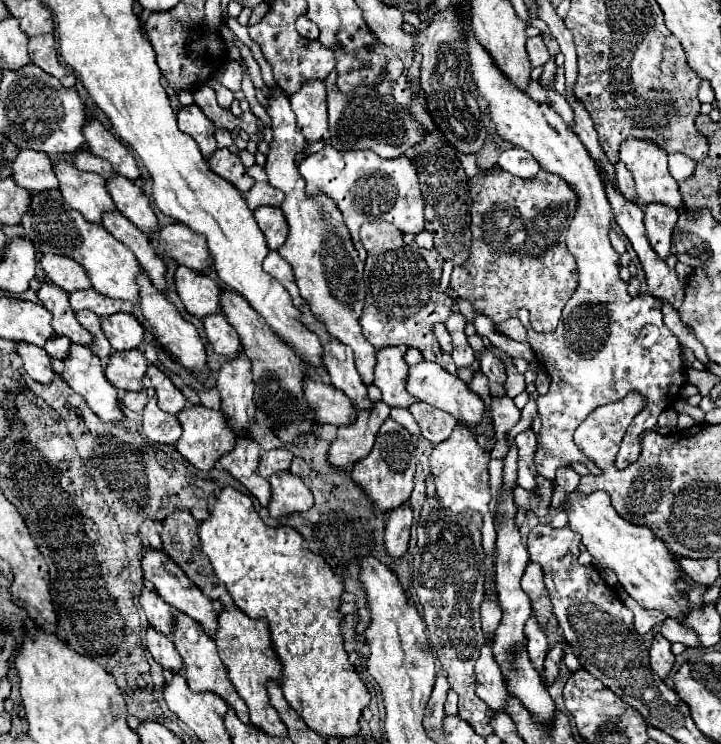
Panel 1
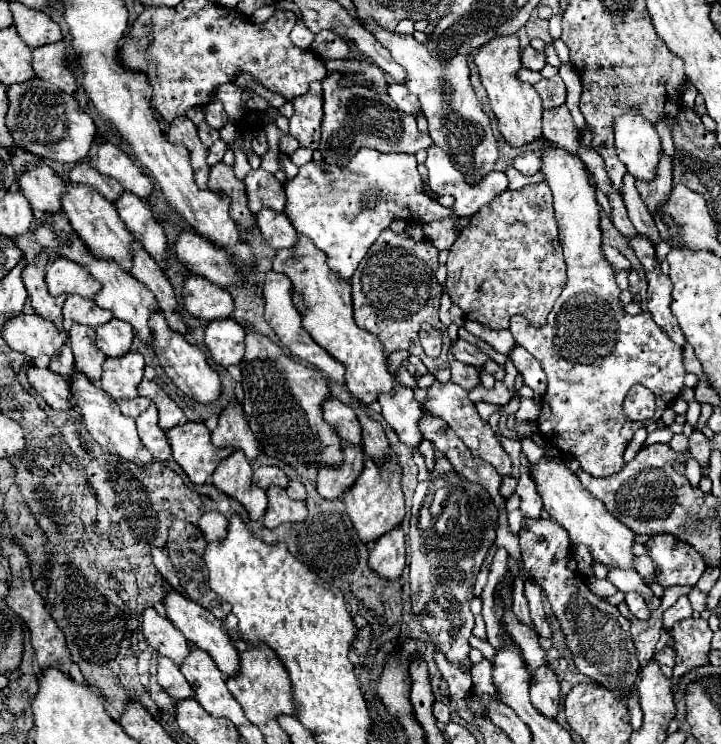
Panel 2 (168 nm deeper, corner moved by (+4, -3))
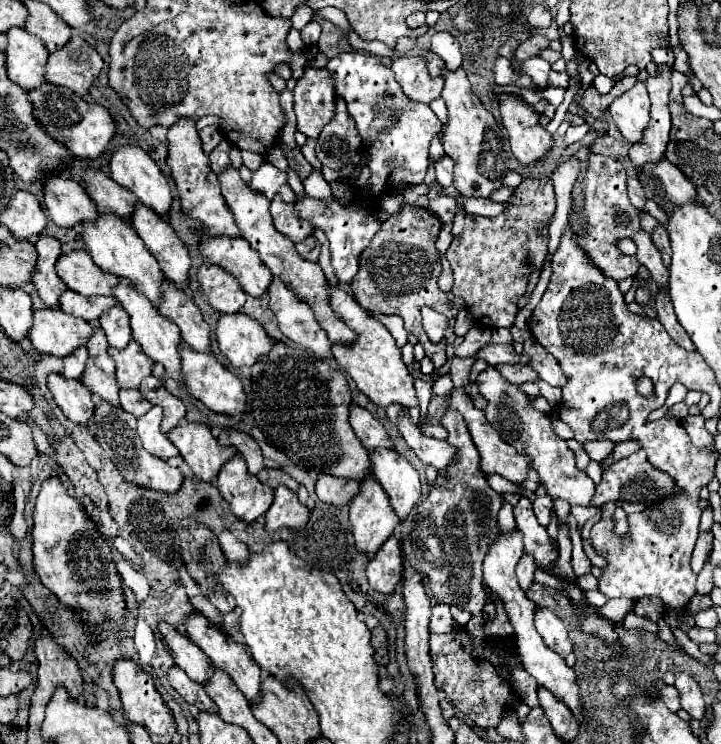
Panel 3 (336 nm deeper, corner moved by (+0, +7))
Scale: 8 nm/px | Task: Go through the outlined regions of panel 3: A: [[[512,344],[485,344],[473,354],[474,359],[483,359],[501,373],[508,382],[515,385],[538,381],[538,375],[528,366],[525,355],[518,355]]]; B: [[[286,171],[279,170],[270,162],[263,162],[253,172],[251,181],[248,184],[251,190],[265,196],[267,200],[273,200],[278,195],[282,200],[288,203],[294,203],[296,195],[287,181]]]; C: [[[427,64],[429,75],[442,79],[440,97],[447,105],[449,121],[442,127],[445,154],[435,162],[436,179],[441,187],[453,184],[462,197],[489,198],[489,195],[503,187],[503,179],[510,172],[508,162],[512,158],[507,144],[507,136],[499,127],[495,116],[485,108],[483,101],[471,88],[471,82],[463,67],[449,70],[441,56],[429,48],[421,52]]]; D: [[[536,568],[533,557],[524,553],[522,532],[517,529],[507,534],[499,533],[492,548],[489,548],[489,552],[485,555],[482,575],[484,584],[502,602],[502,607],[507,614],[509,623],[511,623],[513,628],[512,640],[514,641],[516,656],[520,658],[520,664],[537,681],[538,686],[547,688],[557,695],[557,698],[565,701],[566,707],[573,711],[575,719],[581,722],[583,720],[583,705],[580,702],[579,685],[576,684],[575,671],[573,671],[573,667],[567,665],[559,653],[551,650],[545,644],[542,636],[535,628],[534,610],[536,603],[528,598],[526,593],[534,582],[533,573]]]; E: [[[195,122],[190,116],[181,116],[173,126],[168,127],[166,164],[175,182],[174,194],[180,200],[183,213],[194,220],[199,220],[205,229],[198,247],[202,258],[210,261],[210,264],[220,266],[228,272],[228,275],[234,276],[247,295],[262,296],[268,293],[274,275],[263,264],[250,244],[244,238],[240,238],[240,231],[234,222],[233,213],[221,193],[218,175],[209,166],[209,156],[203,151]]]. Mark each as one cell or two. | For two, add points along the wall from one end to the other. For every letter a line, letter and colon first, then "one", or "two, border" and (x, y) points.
A: two, border (527, 363), (502, 362), (494, 367)
B: one
C: two, border (445, 154), (454, 162), (452, 183)
D: two, border (523, 552), (516, 563), (515, 575), (518, 586), (525, 593)
E: two, border (205, 231), (211, 235), (239, 237)

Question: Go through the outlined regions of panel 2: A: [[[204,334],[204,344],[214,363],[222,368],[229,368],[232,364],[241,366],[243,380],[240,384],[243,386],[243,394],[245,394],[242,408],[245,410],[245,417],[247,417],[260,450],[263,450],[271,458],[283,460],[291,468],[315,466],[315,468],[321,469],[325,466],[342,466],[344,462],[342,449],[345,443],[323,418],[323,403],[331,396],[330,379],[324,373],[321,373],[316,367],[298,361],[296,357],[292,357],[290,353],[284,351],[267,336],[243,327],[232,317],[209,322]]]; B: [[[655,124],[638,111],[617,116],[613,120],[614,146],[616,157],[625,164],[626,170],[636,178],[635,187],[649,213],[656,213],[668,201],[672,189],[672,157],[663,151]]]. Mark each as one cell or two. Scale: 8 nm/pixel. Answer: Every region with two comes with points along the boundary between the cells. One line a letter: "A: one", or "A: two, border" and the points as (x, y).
A: two, border (246, 328), (244, 336), (245, 348), (240, 365)
B: two, border (662, 149), (655, 168), (655, 176), (648, 181), (636, 181)

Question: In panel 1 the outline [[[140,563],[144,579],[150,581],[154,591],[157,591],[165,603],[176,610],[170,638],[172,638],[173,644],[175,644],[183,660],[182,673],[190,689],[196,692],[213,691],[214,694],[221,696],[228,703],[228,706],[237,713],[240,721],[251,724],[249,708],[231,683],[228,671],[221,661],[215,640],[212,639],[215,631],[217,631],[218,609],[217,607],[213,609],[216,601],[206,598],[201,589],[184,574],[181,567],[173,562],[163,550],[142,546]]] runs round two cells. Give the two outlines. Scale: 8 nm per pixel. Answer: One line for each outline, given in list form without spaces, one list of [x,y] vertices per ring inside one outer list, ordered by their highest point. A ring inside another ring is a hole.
[[[142,546],[140,563],[144,579],[153,584],[154,591],[161,595],[165,603],[169,604],[170,607],[174,607],[176,612],[184,613],[184,615],[195,619],[197,624],[201,624],[203,630],[209,634],[209,637],[213,638],[215,631],[217,631],[218,609],[217,607],[213,609],[216,601],[206,598],[201,589],[184,574],[181,567],[173,562],[163,550]]]
[[[176,612],[170,638],[172,638],[173,644],[183,660],[182,673],[190,689],[196,692],[213,691],[214,694],[221,696],[228,703],[228,706],[237,713],[240,721],[251,724],[249,708],[231,683],[228,671],[221,661],[215,640],[209,637],[201,624],[197,624],[195,619],[184,615],[184,613]]]

